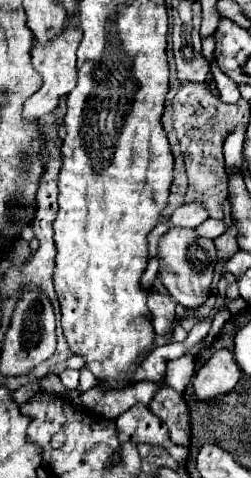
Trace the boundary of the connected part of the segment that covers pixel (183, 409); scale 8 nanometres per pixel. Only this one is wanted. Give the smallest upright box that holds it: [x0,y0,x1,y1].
[150,381,190,445]

